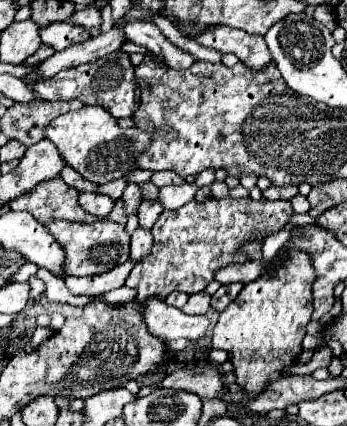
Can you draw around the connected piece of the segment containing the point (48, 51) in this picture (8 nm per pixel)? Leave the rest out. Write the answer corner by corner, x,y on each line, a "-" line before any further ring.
42,45
34,55
30,55
26,61
24,61
24,65
36,65
36,63
42,63
44,59
48,59
48,57
52,57
54,55
54,51
52,51
52,47
48,47
48,45

